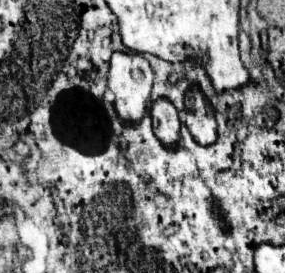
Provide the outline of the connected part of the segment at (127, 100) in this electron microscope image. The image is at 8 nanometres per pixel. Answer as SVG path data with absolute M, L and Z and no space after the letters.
M114 53L110 59L108 73L108 89L116 95L116 113L124 121L124 125L138 125L146 115L146 101L152 91L152 69L148 61L138 53Z

